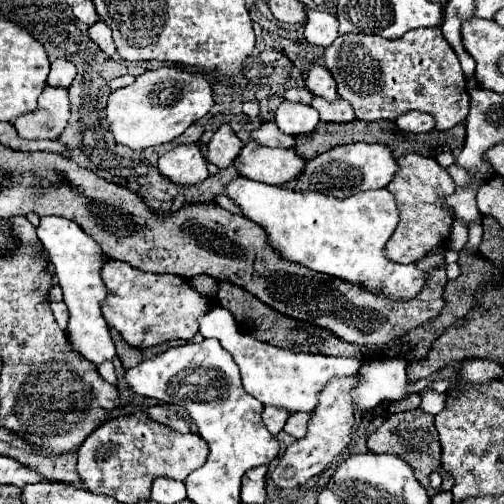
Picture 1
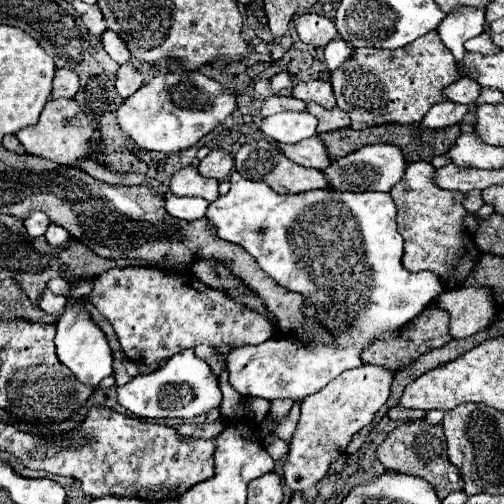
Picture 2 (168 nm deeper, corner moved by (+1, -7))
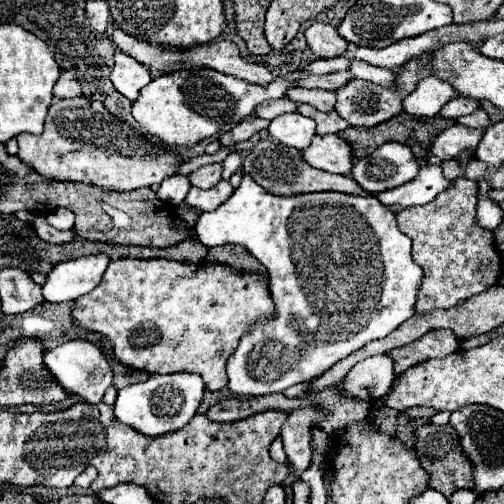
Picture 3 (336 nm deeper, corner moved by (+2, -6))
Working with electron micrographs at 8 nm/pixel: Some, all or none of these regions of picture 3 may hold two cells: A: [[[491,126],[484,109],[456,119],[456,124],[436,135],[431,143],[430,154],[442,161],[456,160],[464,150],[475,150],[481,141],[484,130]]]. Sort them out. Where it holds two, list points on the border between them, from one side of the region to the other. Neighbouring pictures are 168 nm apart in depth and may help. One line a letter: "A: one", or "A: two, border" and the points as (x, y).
A: two, border (456, 124), (463, 124), (469, 128), (483, 130)

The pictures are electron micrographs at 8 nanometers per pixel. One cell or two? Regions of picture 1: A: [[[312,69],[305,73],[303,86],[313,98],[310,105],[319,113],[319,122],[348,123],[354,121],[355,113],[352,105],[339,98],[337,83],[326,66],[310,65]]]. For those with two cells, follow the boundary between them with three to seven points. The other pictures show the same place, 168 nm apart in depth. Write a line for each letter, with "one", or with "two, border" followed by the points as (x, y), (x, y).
A: two, border (313, 96), (318, 94), (331, 101), (338, 98)

